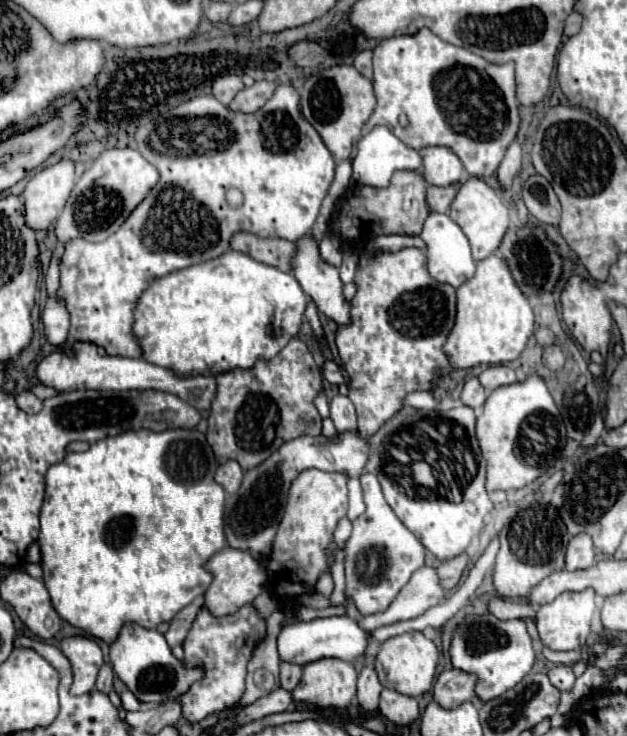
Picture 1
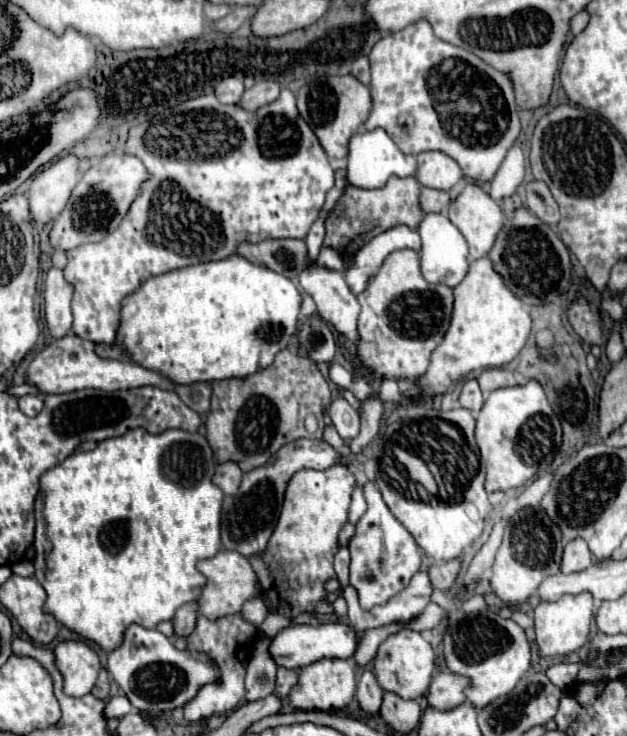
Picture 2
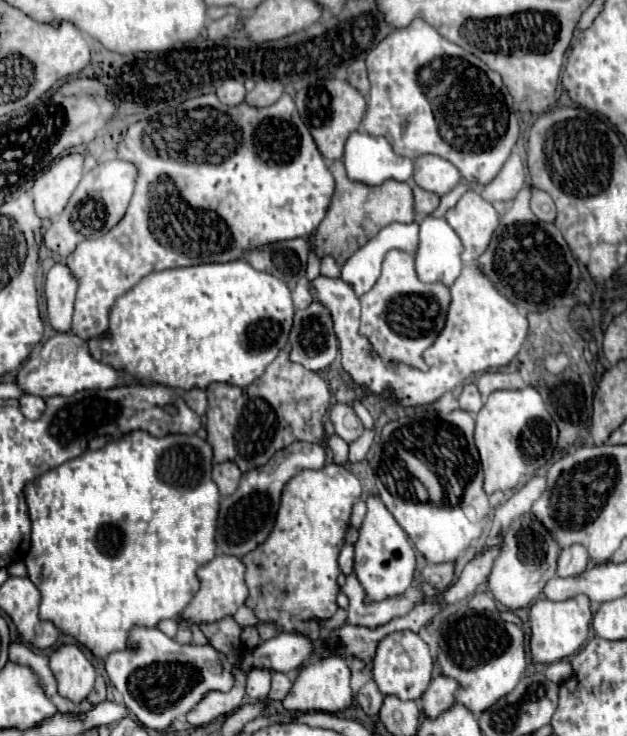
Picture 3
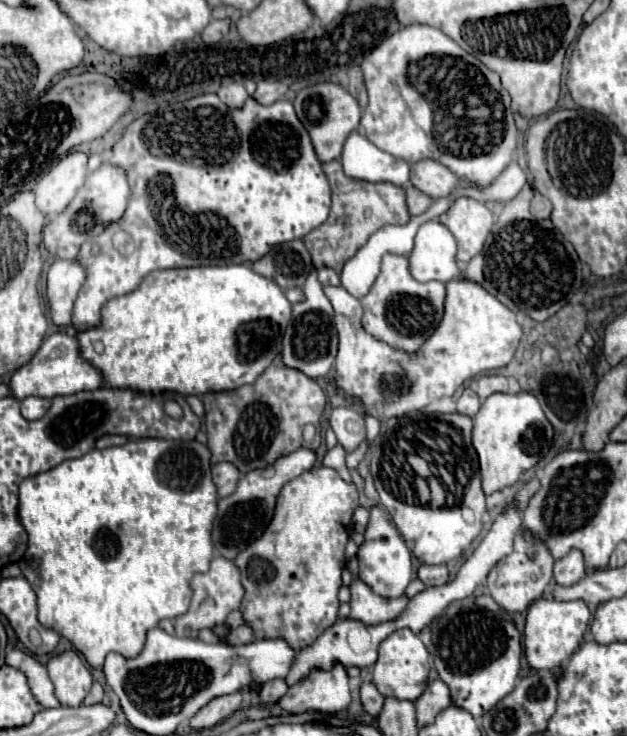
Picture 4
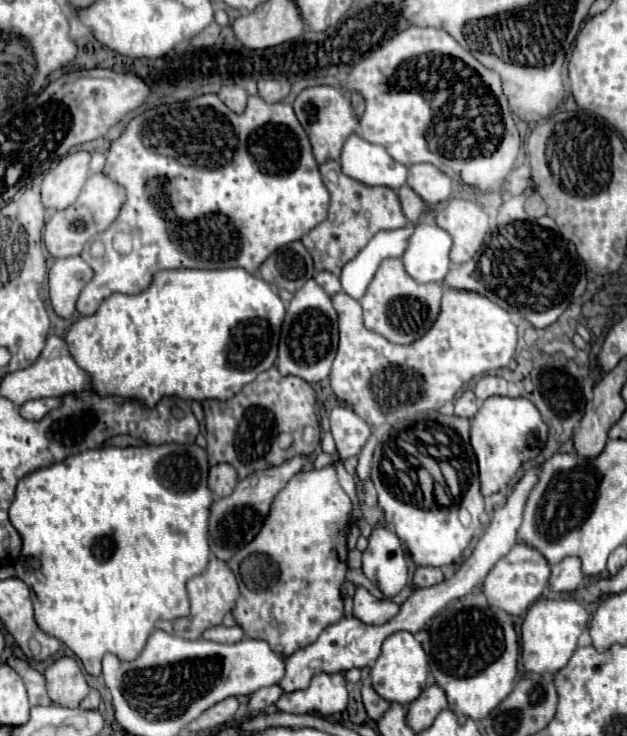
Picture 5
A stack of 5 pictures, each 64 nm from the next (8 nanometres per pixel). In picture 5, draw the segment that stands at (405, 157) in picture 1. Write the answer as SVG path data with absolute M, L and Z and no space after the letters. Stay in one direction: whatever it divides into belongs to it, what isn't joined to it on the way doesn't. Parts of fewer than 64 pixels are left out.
M352 134L342 148L342 172L366 186L386 186L398 190L406 182L408 168L392 156L386 148L370 144L358 134Z

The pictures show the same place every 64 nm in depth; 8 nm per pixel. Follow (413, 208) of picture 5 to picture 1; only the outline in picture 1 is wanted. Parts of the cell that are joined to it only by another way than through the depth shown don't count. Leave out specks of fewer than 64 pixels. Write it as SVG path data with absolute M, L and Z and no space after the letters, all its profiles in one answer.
M452 184L448 188L438 188L438 186L428 186L426 192L426 204L432 212L446 212L448 206L452 204L454 196L458 192L458 184Z

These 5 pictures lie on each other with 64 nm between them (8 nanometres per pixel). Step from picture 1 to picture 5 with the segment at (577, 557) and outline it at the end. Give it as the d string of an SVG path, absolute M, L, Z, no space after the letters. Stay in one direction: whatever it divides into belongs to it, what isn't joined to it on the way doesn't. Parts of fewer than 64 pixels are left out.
M576 556L564 558L560 564L552 566L548 586L552 592L574 592L582 584L584 576L580 572L580 560Z

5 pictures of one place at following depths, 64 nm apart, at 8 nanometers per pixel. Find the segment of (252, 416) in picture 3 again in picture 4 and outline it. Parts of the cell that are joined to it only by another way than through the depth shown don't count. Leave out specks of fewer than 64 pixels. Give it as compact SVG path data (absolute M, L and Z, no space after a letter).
M278 356L254 384L240 386L232 392L204 394L202 402L206 408L206 434L212 464L220 460L230 462L244 476L250 470L266 468L280 456L302 448L302 430L306 424L320 424L326 394L316 380L308 380L302 372L284 368Z

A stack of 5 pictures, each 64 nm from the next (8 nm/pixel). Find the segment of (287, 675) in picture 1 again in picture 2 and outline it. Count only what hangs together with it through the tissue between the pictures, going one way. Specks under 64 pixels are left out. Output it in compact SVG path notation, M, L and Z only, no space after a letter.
M278 668L278 674L276 674L276 688L274 688L274 696L278 698L286 698L288 692L292 690L292 686L296 684L298 680L298 674L294 670L286 670L286 668Z

